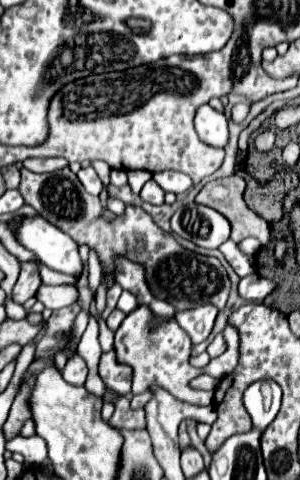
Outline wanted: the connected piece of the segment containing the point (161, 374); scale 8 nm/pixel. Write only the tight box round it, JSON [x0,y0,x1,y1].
[115,306,237,406]

